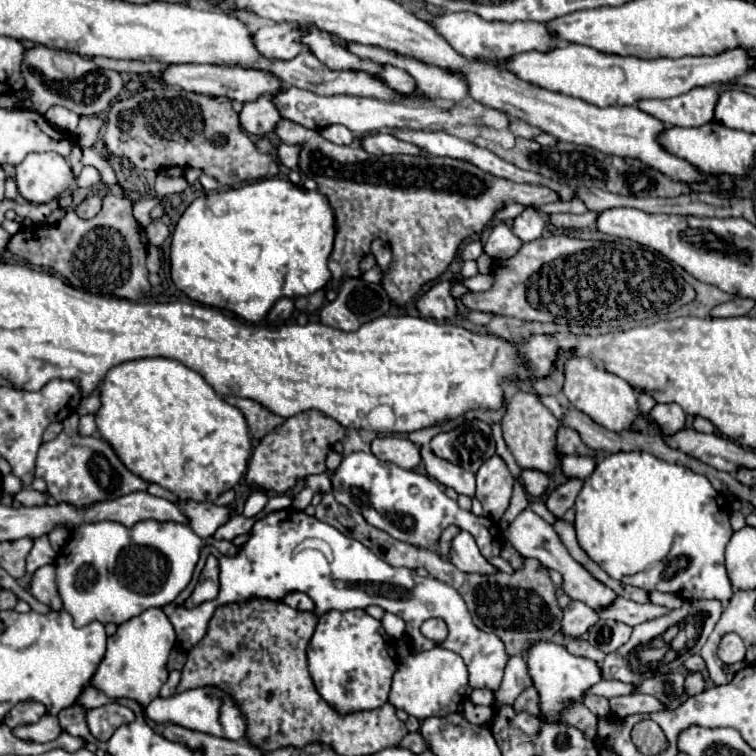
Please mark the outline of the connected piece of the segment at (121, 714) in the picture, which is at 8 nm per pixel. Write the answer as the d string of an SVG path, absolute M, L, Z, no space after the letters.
M113 702L101 706L101 708L89 710L89 714L85 714L85 720L87 720L87 726L89 726L91 734L93 734L97 740L105 742L105 740L109 740L111 734L119 728L117 724L121 724L121 722L129 724L129 722L133 722L133 720L135 720L135 714L133 714L129 708L121 706L117 704L117 702Z

